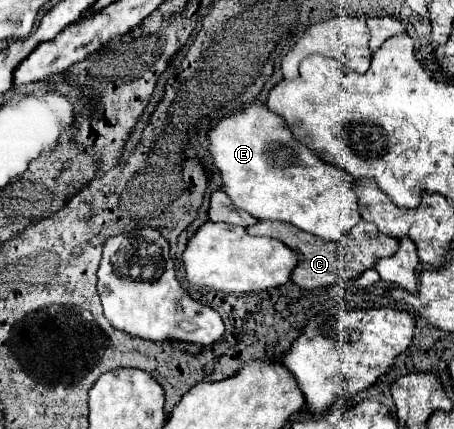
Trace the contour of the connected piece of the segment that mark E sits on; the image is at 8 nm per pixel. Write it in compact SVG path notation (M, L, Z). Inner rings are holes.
M252 103L234 115L222 117L208 129L206 139L212 167L222 179L222 191L234 207L252 217L284 221L326 241L340 241L362 219L352 177L294 141L282 117L266 111L264 105Z

